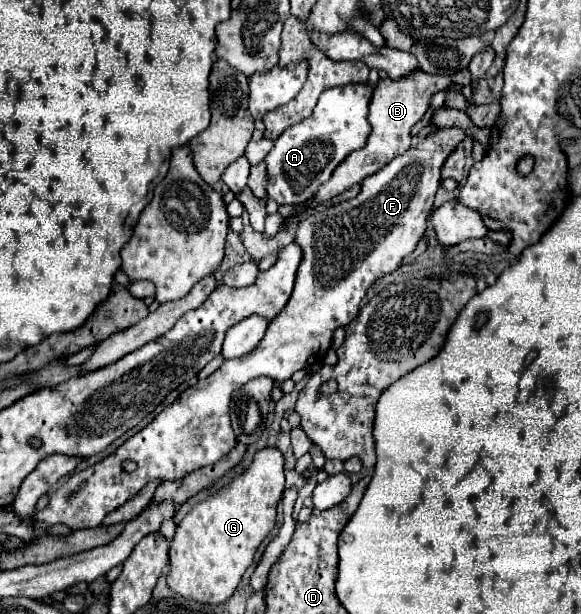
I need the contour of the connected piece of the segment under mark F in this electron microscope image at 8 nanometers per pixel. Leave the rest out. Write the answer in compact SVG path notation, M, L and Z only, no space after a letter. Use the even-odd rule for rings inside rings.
M460 127L436 129L422 143L392 159L382 171L366 177L354 199L302 217L294 237L302 249L294 291L288 305L270 321L262 341L248 355L226 359L210 377L202 379L202 385L186 389L150 425L122 443L104 461L74 473L50 495L48 505L34 515L38 531L54 523L76 523L76 529L98 527L110 511L124 505L150 481L158 477L164 481L180 479L224 457L236 445L228 415L236 385L244 385L260 375L286 381L292 373L322 361L330 349L332 333L338 327L346 327L358 315L366 289L378 277L392 273L416 249L426 231L426 217L434 205L442 165L464 137L466 133ZM126 459L138 465L134 473L122 469Z

